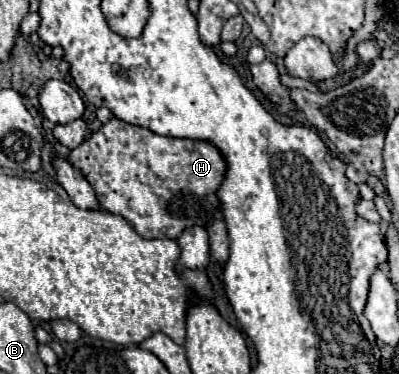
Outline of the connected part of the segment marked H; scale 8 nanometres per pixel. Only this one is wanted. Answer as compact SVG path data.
M113 117L67 159L91 183L101 207L121 215L145 239L177 239L183 229L209 227L221 209L217 191L227 163L207 141L163 137Z

